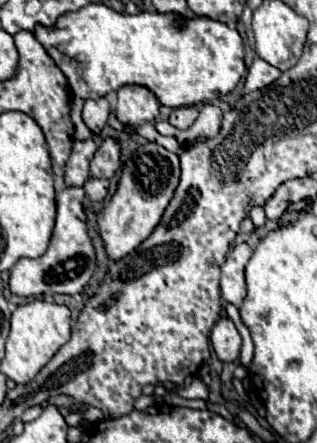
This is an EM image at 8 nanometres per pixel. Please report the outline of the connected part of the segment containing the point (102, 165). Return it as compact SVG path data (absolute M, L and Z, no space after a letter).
M105 137L91 159L91 165L89 165L91 177L111 179L119 169L119 157L121 157L119 141L115 141L113 137Z

